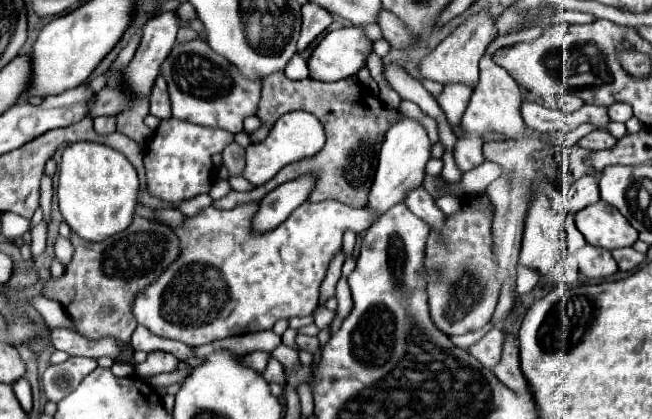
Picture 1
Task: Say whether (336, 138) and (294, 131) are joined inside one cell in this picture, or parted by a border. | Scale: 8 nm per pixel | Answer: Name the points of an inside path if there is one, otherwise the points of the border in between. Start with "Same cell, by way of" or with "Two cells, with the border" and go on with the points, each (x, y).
Two cells, with the border (267, 136), (271, 127), (285, 113), (301, 110), (315, 115), (323, 124), (326, 133), (326, 143), (320, 153), (302, 161)

